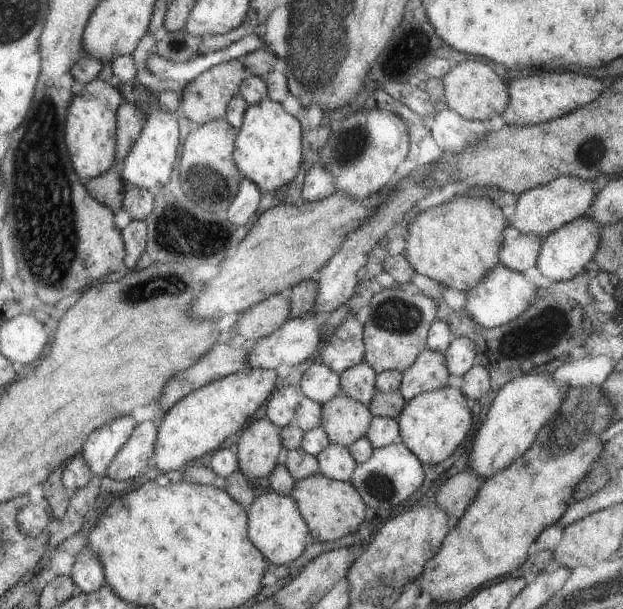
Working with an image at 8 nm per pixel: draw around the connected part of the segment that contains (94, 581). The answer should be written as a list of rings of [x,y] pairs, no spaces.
[[[83,547],[76,554],[77,562],[70,568],[69,578],[76,592],[95,592],[103,582],[103,570],[91,550]]]

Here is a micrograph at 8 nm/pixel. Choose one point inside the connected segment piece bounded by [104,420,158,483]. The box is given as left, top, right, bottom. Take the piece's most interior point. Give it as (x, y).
(136, 452)

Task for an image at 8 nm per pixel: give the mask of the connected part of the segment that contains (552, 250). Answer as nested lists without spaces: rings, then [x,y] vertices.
[[[586,215],[574,218],[571,222],[544,236],[534,265],[537,266],[539,274],[545,278],[551,278],[553,281],[569,280],[583,271],[585,265],[597,254],[599,240],[601,240],[601,226],[597,226]]]

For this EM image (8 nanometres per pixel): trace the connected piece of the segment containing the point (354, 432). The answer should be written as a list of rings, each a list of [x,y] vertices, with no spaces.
[[[361,361],[338,375],[339,393],[321,405],[319,425],[331,443],[346,447],[359,437],[364,436],[367,425],[373,417],[369,412],[367,403],[375,396],[374,378],[376,372],[365,361]]]

